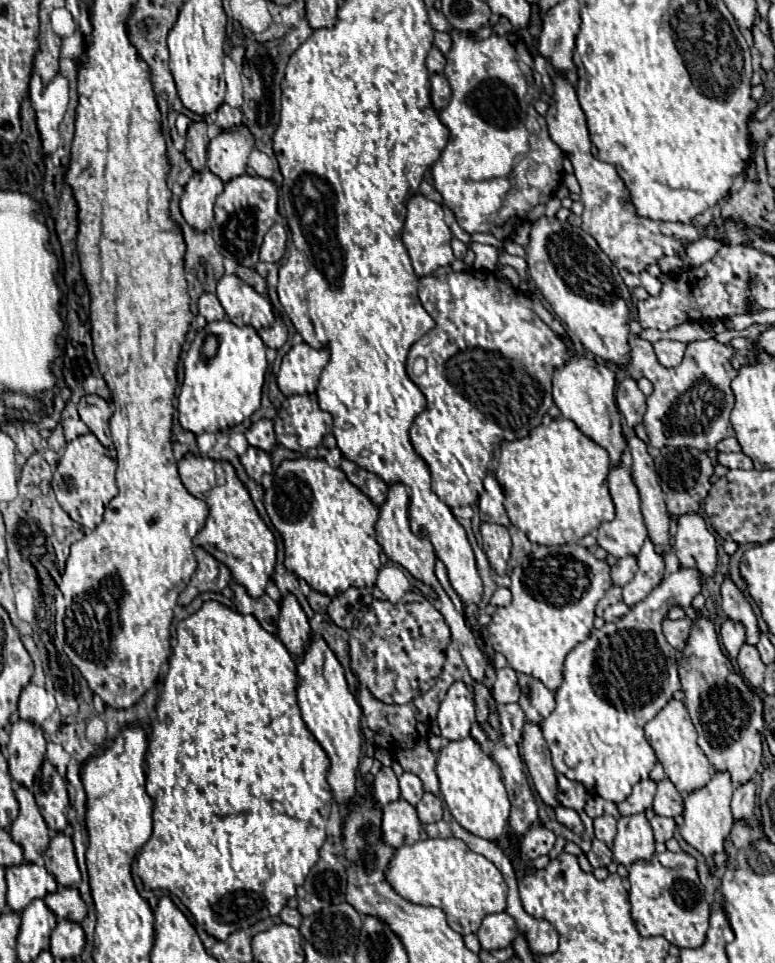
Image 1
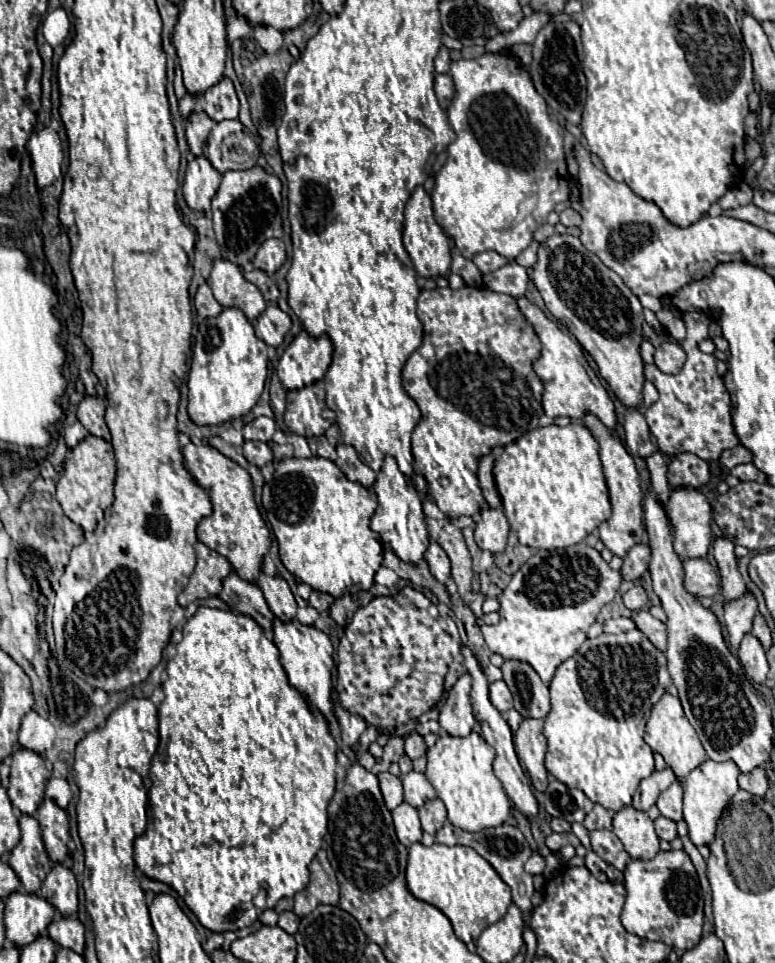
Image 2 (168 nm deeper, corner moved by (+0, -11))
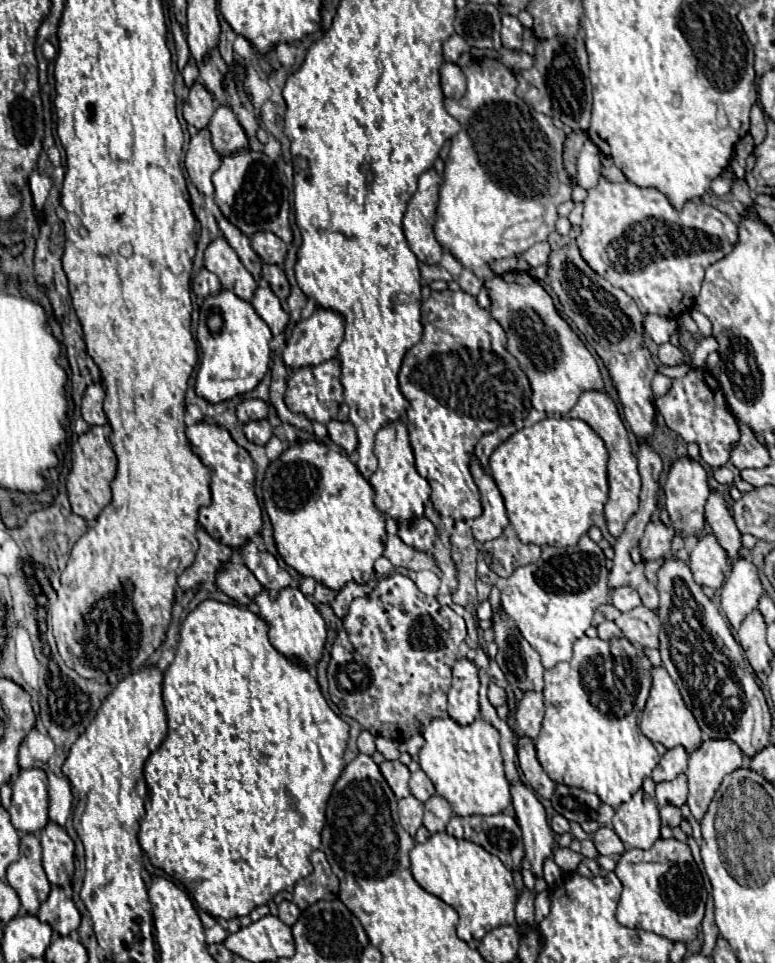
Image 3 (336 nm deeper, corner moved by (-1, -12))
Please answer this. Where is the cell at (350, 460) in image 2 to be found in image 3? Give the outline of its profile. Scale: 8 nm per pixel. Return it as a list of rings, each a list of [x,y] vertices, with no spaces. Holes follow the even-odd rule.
[[[332,419],[332,423],[328,423],[326,429],[328,429],[330,439],[332,439],[336,445],[340,445],[346,453],[352,453],[352,451],[356,449],[358,437],[356,437],[356,429],[352,427],[350,421],[344,421],[344,423],[342,423],[342,421],[338,421],[338,419]]]

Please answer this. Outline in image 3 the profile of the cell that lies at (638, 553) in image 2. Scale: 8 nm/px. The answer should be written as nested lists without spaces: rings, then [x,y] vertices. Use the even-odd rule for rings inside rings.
[[[650,521],[646,527],[646,533],[640,541],[642,559],[652,561],[652,559],[658,559],[658,557],[670,553],[670,543],[672,543],[674,535],[678,535],[678,531],[672,525],[666,525],[662,521]]]

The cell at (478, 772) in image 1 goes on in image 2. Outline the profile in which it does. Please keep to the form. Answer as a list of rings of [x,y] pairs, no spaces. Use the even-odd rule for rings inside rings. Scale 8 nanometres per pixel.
[[[471,732],[467,738],[453,738],[443,734],[437,744],[427,750],[425,776],[437,790],[437,798],[443,800],[449,822],[453,826],[479,832],[491,826],[501,826],[509,820],[511,800],[493,772],[493,760],[493,748],[475,732]]]

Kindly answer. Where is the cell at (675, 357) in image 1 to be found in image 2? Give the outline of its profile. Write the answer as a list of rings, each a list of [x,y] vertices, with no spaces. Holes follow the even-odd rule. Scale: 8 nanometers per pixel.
[[[663,342],[655,350],[655,366],[665,374],[677,374],[685,364],[685,352],[677,342]]]

